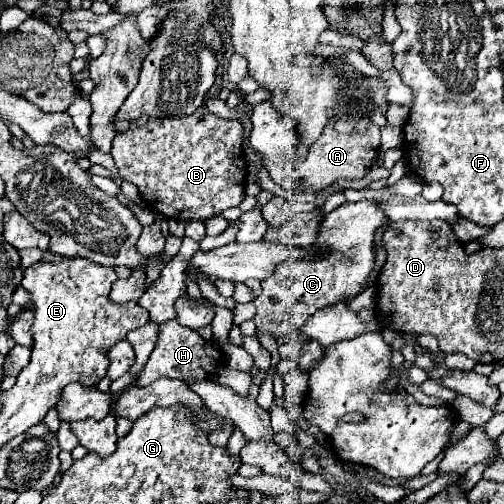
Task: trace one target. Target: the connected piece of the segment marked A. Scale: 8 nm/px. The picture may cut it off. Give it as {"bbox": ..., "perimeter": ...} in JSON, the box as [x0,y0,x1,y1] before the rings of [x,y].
{"bbox":[251,101,379,191],"perimeter":[[[269,101],[259,103],[253,107],[253,131],[251,131],[251,147],[261,153],[265,167],[275,183],[279,183],[283,189],[289,191],[323,191],[331,183],[339,179],[363,179],[367,171],[371,169],[373,159],[379,153],[379,127],[371,125],[365,135],[341,135],[333,129],[333,125],[325,127],[321,139],[313,143],[307,157],[303,161],[297,161],[293,155],[295,143],[297,143],[297,131],[293,127],[293,121],[285,117],[279,109],[275,109]]]}

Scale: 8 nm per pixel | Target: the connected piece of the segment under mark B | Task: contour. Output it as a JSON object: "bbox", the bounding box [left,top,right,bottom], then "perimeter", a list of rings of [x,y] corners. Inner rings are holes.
{"bbox":[113,107,247,221],"perimeter":[[[205,107],[183,119],[145,123],[133,135],[117,135],[113,161],[123,181],[135,183],[143,203],[169,219],[207,221],[229,207],[239,207],[245,197],[247,161],[241,147],[243,125],[219,119]]]}

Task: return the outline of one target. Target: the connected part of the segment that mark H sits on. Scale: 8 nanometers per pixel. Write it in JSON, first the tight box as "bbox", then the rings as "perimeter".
{"bbox":[137,319,223,385],"perimeter":[[[175,319],[159,327],[159,341],[157,347],[153,349],[147,365],[141,371],[141,377],[137,379],[137,385],[149,385],[157,381],[159,377],[169,377],[169,379],[207,379],[213,375],[217,367],[221,367],[223,355],[217,349],[217,345],[211,341],[207,343],[203,337],[199,337],[195,331],[189,331],[187,327],[181,327]]]}

